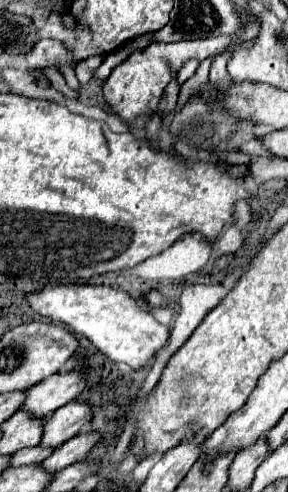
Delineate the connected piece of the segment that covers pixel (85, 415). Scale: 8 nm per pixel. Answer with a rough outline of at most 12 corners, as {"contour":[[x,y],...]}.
{"contour":[[70,402],[44,424],[42,446],[62,446],[92,420],[92,404]]}

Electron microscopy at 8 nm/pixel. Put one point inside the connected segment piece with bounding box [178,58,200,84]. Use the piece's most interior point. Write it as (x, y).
(189, 68)

